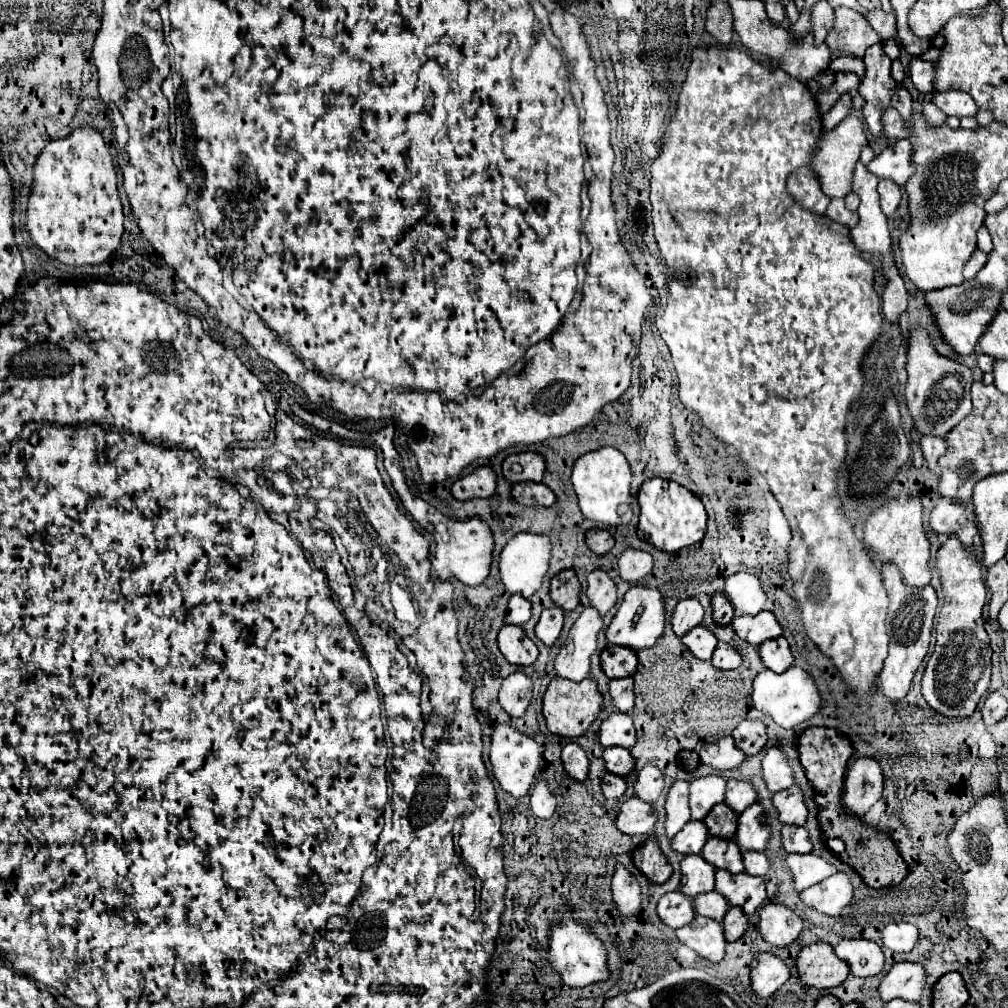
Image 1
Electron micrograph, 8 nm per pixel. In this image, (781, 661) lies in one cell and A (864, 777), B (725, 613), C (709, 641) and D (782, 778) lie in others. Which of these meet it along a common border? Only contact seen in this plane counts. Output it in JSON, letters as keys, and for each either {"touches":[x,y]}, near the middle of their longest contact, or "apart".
{"A":"apart","B":"apart","C":"apart","D":"apart"}

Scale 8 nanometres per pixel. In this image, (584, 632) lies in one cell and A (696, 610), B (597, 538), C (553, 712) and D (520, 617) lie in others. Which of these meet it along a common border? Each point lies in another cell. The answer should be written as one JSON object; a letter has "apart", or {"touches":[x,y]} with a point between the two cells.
{"A":"apart","B":"apart","C":{"touches":[569,679]},"D":"apart"}

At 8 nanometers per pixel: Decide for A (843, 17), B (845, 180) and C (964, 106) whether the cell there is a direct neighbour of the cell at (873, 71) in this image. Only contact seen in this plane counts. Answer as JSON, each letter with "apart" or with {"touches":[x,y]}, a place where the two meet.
{"A":{"touches":[869,46]},"B":{"touches":[864,126]},"C":"apart"}

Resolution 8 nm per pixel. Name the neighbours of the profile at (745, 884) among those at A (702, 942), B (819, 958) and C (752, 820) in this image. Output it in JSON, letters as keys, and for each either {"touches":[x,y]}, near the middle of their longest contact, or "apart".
{"A":"apart","B":"apart","C":"apart"}

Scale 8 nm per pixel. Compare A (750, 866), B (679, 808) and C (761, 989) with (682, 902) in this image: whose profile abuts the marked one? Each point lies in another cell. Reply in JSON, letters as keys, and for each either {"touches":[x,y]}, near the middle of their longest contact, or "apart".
{"A":"apart","B":"apart","C":"apart"}

